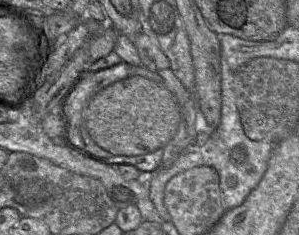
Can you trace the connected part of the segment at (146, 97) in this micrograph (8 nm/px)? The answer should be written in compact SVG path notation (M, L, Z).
M130 76L99 91L83 111L86 130L95 143L114 156L137 156L164 148L181 121L181 109L164 86Z

